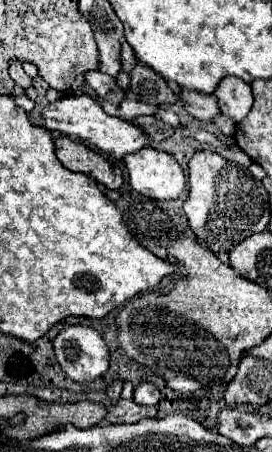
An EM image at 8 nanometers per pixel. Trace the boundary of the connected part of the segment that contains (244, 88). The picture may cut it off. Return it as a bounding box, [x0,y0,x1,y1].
[214,76,252,122]

